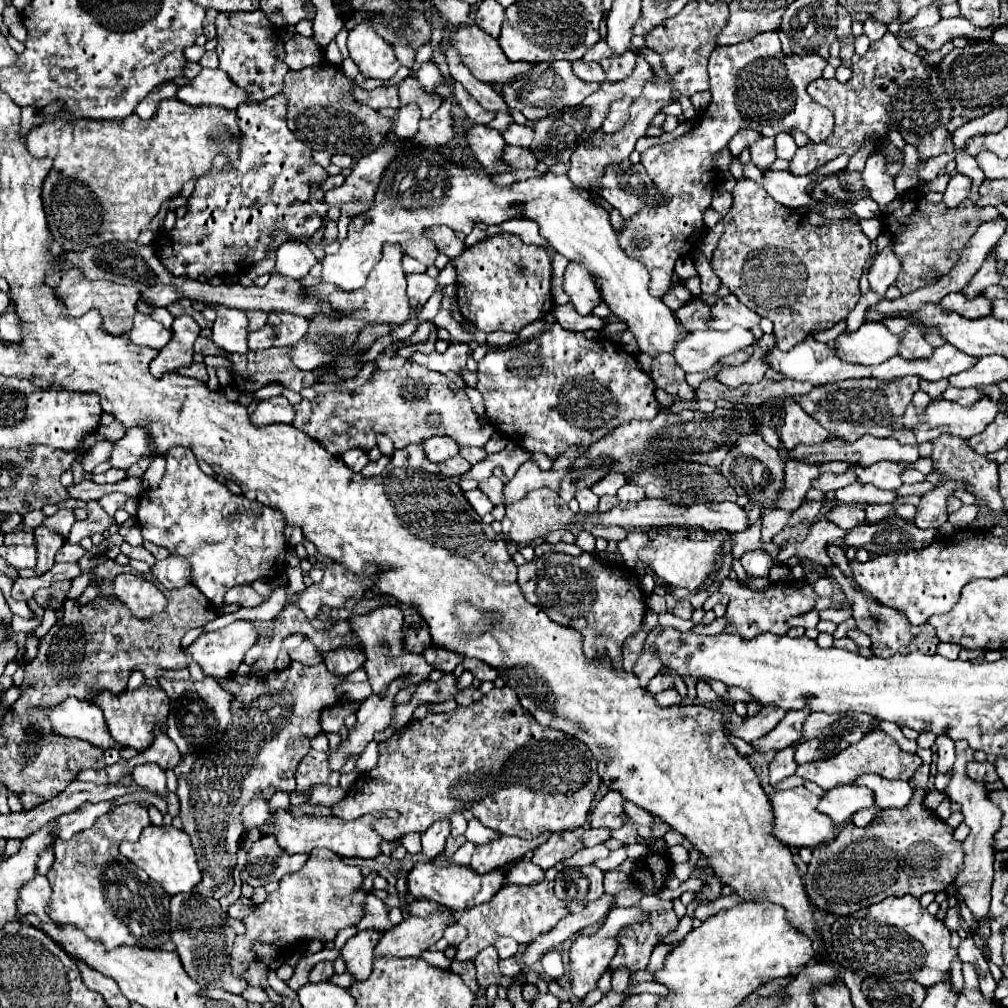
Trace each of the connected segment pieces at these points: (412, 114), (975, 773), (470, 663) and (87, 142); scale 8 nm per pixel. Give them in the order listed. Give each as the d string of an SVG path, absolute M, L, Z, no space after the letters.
M403 105L397 111L395 123L393 123L393 133L401 139L413 137L417 133L417 123L421 119L421 111L415 105Z
M973 761L973 763L969 763L969 765L967 765L967 775L969 775L971 779L983 781L983 783L991 783L991 781L997 781L997 779L999 779L999 775L997 775L997 771L995 771L995 765L989 763L989 761L983 761L983 763Z
M463 659L463 667L473 673L475 679L479 681L495 681L499 677L499 671L479 659Z
M179 99L159 103L155 117L149 121L141 121L135 115L123 121L71 119L59 111L25 136L33 157L53 159L53 176L47 176L43 182L43 205L51 235L55 235L55 241L67 251L83 251L89 245L109 241L137 241L141 229L151 223L159 207L179 193L187 181L207 175L217 155L225 155L229 165L233 165L235 159L239 159L239 139L241 131L235 111L213 105L191 107Z

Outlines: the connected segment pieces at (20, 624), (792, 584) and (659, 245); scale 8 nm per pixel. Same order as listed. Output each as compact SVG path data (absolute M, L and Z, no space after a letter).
M30 599L27 601L28 605L31 605L31 609L36 613L35 618L33 619L24 619L17 615L13 615L11 626L16 632L23 632L26 633L32 627L34 629L38 627L43 619L44 610L41 606L39 606L34 599Z
M725 579L721 583L721 593L729 597L725 617L729 619L729 625L723 629L731 635L739 635L743 639L753 639L755 635L761 633L787 633L789 623L787 619L793 615L803 615L815 607L819 601L819 595L813 591L811 583L799 583L799 581L779 581L779 583L769 583L767 589L763 591L753 591L741 587L737 581Z
M767 31L763 35L757 35L751 41L737 43L737 45L727 45L727 47L715 47L715 51L709 57L709 79L711 79L711 93L713 99L709 107L705 109L705 115L699 119L699 123L687 131L683 137L665 143L665 145L655 145L641 153L641 165L647 169L649 177L653 183L663 191L665 195L665 205L663 211L645 211L635 215L633 219L625 221L623 231L619 233L619 243L625 249L627 255L633 259L639 259L651 273L651 295L663 297L667 287L671 285L673 277L673 265L677 257L689 255L705 231L703 223L703 213L711 205L711 197L715 191L715 153L725 149L731 141L731 137L739 129L753 129L763 137L775 137L779 133L791 133L791 131L801 131L805 133L813 143L823 143L833 131L833 115L827 111L827 107L815 103L809 93L807 85L815 79L821 77L827 61L819 55L791 55L785 57L779 45L779 33L777 31Z

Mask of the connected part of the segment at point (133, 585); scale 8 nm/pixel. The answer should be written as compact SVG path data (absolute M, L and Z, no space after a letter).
M117 575L113 581L113 595L141 621L151 619L167 607L167 599L161 589L137 575Z

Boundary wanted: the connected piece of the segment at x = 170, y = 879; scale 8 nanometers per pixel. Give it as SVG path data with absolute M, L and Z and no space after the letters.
M149 825L143 829L139 841L123 843L119 847L121 855L125 855L131 863L143 869L151 879L155 879L169 895L177 895L183 891L193 891L195 885L201 881L201 871L197 867L197 857L191 847L191 839L185 831L179 831L171 825Z

